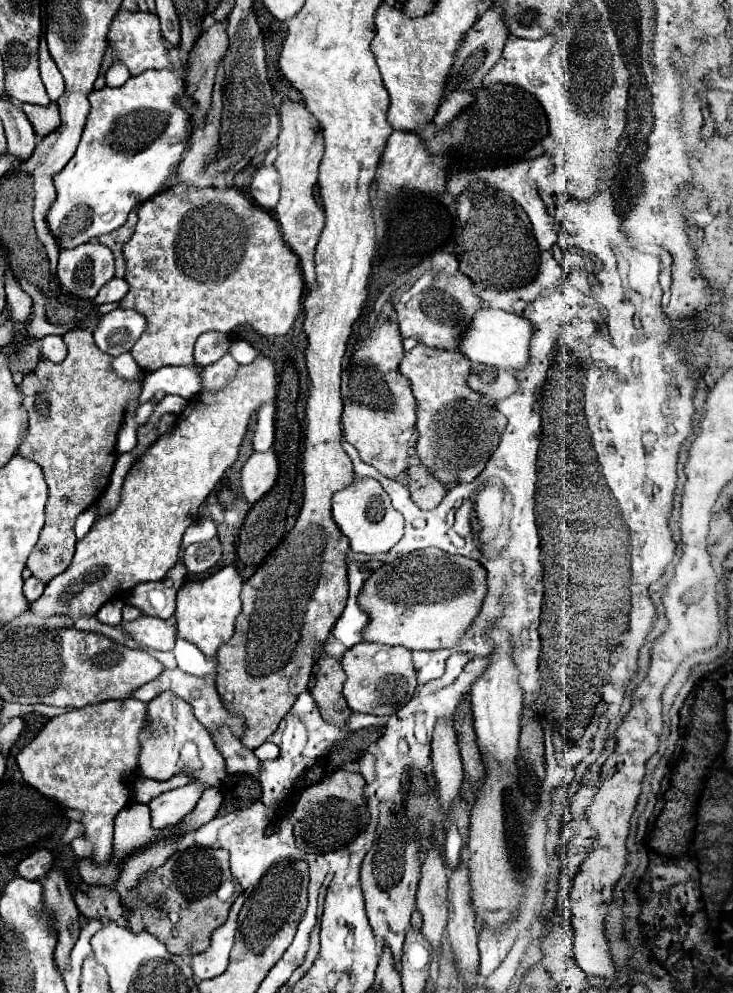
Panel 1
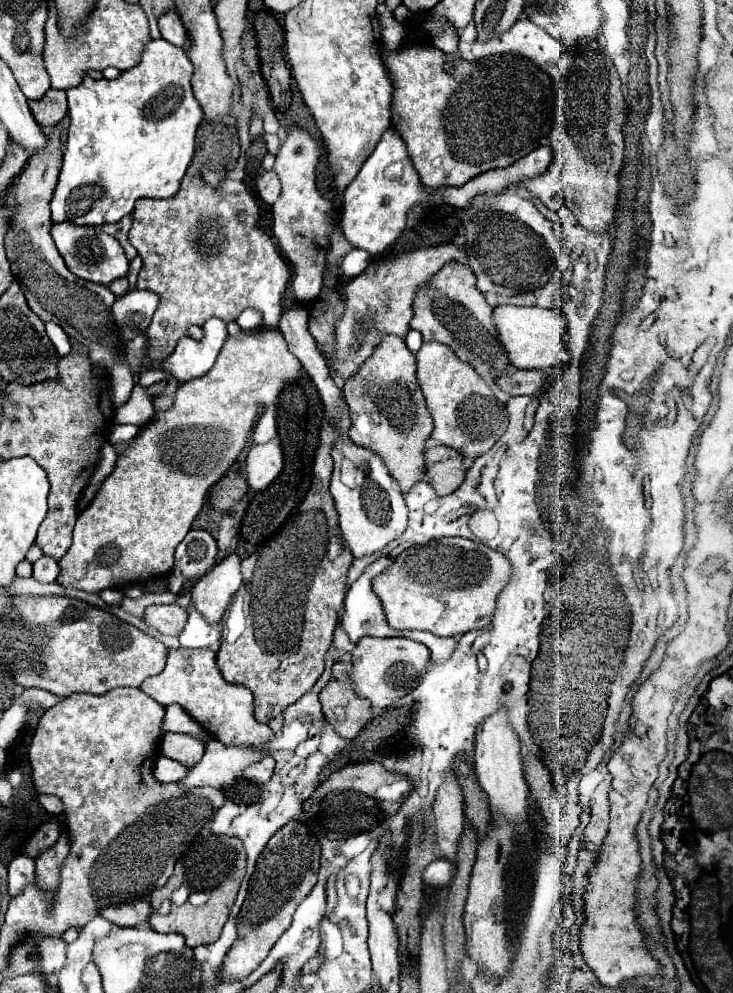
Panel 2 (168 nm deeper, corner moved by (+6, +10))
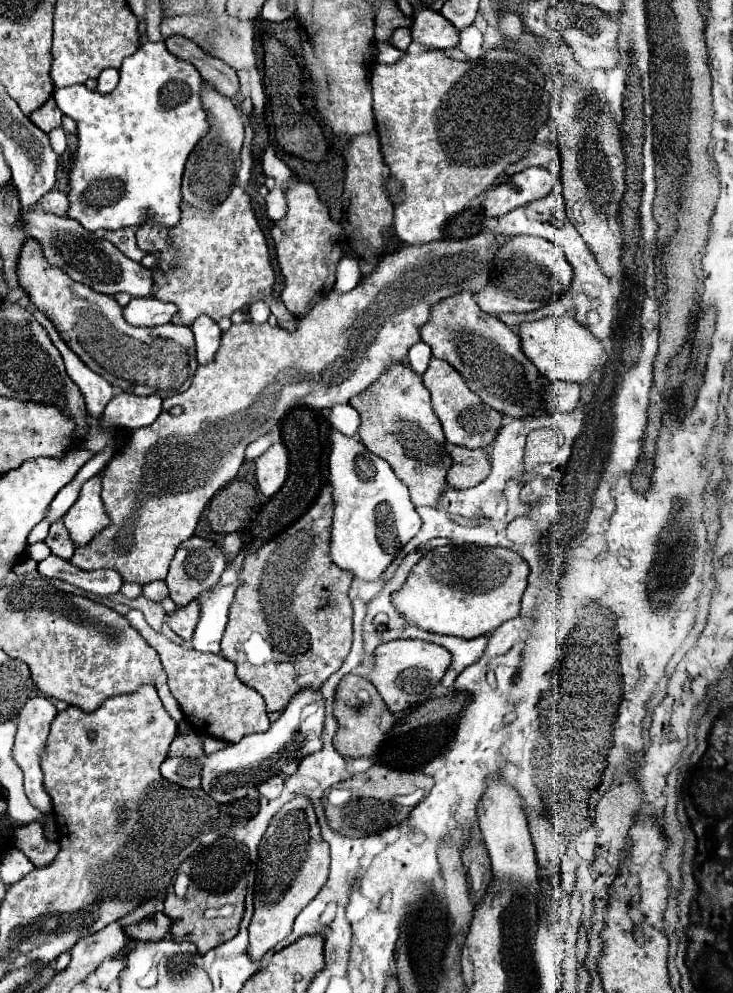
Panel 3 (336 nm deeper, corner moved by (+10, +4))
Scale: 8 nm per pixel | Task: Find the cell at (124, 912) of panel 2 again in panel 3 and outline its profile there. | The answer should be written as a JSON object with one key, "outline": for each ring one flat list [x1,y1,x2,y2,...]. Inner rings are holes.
{"outline":[[158,913,154,917,144,919,138,925,126,927,126,931,136,941,162,941,166,939,166,935,170,935,170,925,172,925,172,919,166,917,164,913]]}

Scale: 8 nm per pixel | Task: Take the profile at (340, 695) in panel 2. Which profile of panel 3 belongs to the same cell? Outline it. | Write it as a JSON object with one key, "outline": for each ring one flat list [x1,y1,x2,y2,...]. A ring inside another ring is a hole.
{"outline":[[346,675,338,687,336,703,334,703,334,715,338,719,338,735,334,739,334,747,342,757,374,757,390,733,390,729,396,725,396,717,390,713,386,703,382,703,382,697,378,695,376,687,362,679,362,701,358,697,360,693,360,677]]}

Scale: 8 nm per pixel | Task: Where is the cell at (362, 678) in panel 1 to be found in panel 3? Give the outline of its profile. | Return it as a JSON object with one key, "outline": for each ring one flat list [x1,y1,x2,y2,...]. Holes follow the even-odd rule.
{"outline":[[398,639,382,643,374,655,376,663,368,679,374,683,392,713,406,711,410,705,426,701,432,695,432,687,442,681,446,669,452,663,450,651,438,647,436,643,426,643,420,639]]}

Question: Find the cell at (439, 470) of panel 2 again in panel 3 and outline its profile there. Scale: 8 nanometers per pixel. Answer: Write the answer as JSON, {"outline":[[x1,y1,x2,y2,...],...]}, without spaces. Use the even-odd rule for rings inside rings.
{"outline":[[454,447,452,451,452,467,448,471,448,485,454,489,468,489,482,483,490,471,492,463,486,449,468,449,468,447]]}

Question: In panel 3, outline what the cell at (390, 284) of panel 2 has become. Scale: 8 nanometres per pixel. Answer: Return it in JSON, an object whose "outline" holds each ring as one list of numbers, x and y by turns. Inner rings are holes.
{"outline":[[478,233,460,241,442,239,422,245,404,245,402,249,384,255,378,269,364,277,352,291,330,291,324,301,298,321,294,331,272,327,268,323,232,323,232,327,222,333,222,343,214,359,206,365,198,365,192,385,184,393,164,399,158,419,148,427,136,429,130,443,106,465,102,499,106,513,110,515,110,525,102,529,88,547,76,547,70,563,86,571,116,569,118,573,122,571,124,581,136,581,142,585,166,579,178,545,194,535,198,519,216,491,236,477,244,461,244,449,252,441,270,433,292,407,306,405,312,409,330,409,336,403,348,403,354,395,360,395,370,383,384,375,386,367,392,363,408,365,408,349,420,341,420,329,430,321,432,305,460,291,472,295,482,291,490,279,494,253,502,245,504,237,496,233],[174,407,182,407,184,411,172,415]]}

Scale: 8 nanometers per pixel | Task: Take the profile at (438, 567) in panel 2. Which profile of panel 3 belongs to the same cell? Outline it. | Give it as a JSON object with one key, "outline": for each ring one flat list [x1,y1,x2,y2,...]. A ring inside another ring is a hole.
{"outline":[[446,545,432,549,418,561,402,591,394,595,394,605,420,629,474,639,492,633,518,615,526,579,528,563,512,549]]}

